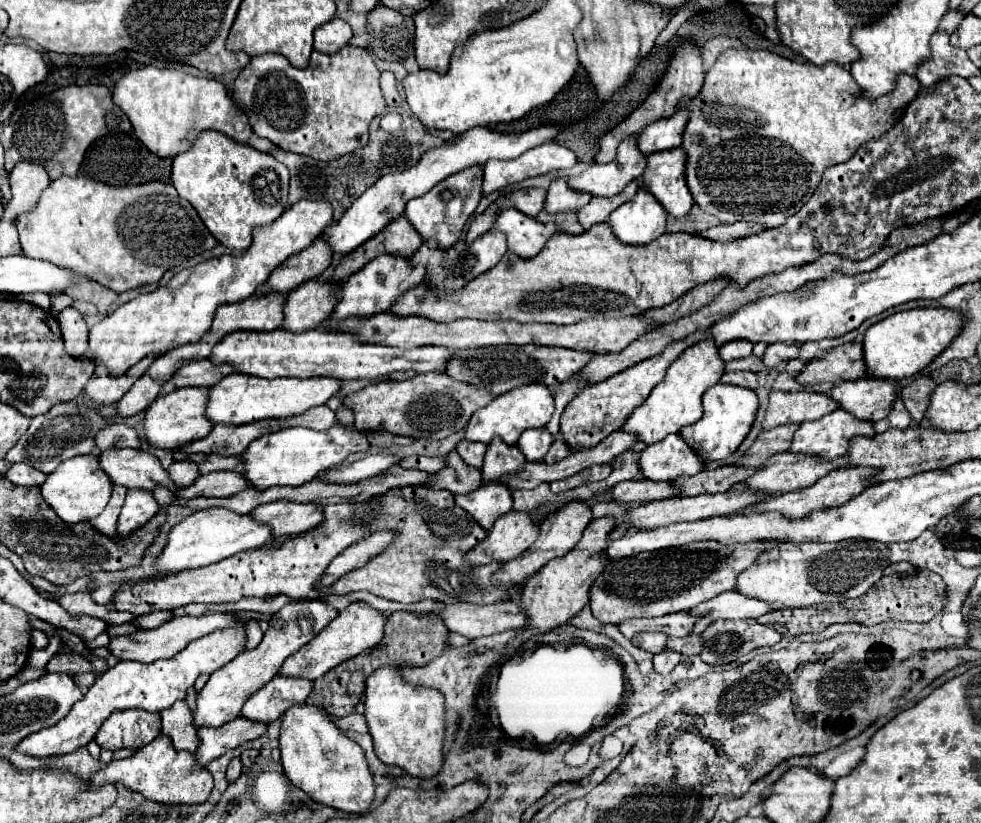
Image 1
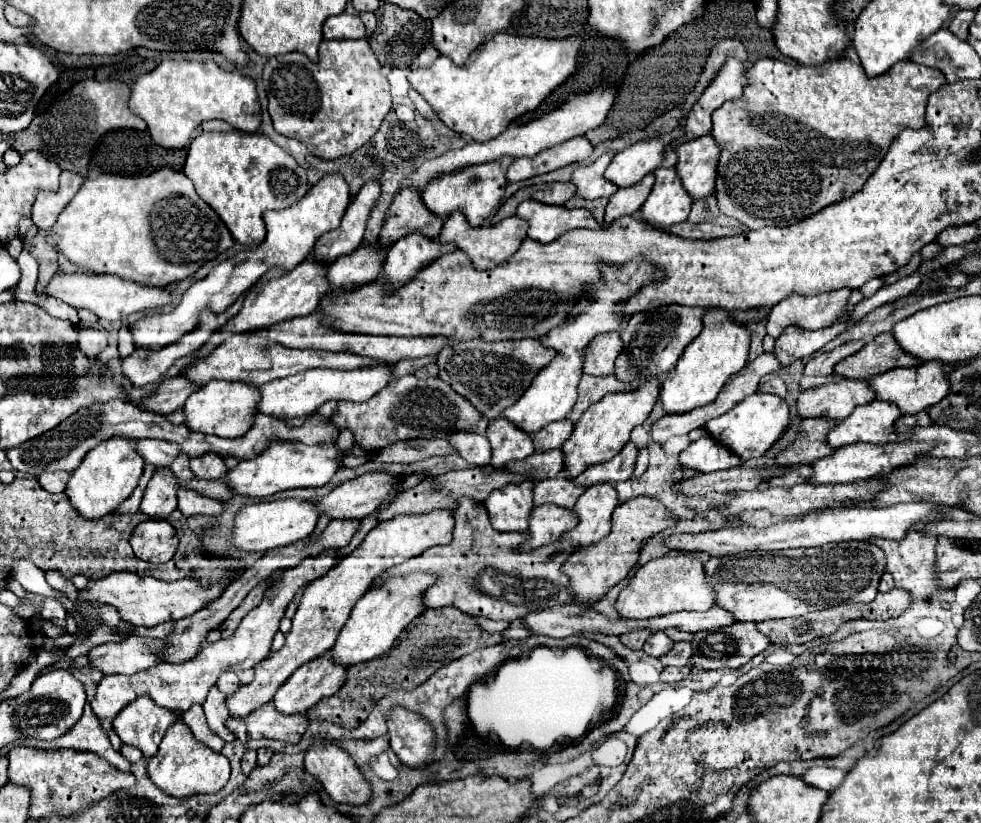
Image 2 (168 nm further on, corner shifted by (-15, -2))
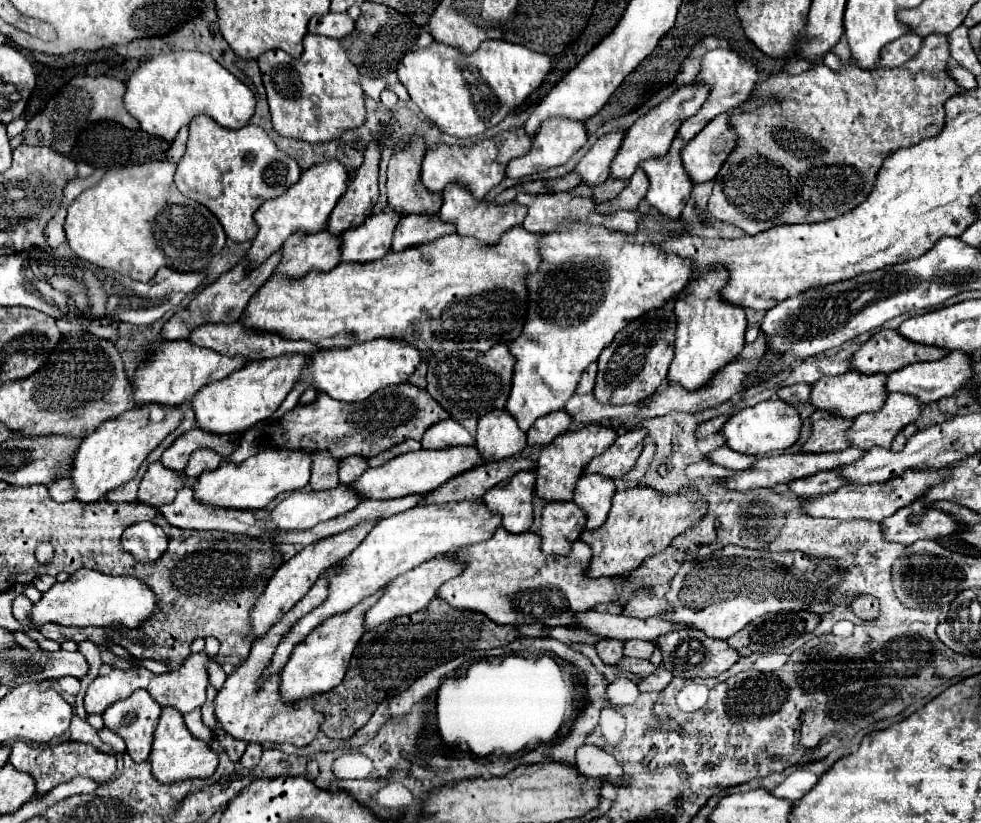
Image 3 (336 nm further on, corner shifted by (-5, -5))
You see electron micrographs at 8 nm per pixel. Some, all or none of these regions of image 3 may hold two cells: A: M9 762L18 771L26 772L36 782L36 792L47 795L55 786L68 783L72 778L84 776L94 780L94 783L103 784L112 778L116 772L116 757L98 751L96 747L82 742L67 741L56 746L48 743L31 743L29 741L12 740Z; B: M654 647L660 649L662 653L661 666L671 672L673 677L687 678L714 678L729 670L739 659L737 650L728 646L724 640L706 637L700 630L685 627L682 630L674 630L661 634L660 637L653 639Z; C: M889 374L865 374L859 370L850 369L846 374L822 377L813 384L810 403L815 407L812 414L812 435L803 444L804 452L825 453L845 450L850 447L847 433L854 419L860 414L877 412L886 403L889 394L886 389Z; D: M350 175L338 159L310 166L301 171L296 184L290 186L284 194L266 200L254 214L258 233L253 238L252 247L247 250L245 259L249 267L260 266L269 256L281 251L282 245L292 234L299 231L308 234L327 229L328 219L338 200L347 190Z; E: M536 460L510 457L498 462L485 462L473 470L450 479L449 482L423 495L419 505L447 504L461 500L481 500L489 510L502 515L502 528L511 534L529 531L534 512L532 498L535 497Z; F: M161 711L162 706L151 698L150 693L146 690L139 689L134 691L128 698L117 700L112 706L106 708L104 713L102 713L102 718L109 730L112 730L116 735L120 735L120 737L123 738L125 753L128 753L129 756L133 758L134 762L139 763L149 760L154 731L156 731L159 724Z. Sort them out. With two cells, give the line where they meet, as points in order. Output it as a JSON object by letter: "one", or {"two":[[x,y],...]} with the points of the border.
{"A":"one","B":"one","C":{"two":[[815,409],[826,409],[840,416],[854,418]]},"D":"one","E":{"two":[[534,469],[521,469],[508,479],[499,481],[483,495],[483,498]]},"F":"one"}

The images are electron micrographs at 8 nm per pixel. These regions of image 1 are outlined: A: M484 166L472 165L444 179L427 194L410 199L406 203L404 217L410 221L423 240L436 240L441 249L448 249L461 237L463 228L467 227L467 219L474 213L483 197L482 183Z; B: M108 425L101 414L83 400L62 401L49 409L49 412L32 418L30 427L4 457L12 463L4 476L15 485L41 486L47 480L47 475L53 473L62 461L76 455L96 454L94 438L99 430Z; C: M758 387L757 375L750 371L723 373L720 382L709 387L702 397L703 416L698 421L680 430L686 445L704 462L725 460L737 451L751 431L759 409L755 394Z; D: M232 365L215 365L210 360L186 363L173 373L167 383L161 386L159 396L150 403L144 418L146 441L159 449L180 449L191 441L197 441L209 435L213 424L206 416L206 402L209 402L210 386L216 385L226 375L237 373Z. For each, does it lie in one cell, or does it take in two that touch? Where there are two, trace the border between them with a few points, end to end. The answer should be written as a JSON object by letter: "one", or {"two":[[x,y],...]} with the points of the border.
{"A":"one","B":{"two":[[12,463],[25,462],[46,475]]},"C":{"two":[[719,382],[737,384],[754,390]]},"D":{"two":[[209,387],[183,386],[159,396]]}}

